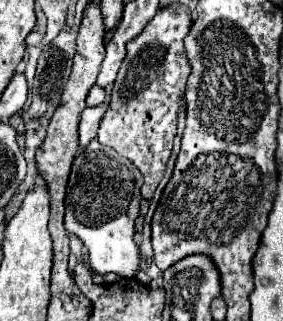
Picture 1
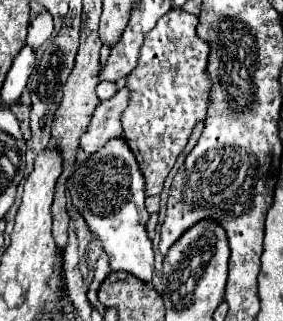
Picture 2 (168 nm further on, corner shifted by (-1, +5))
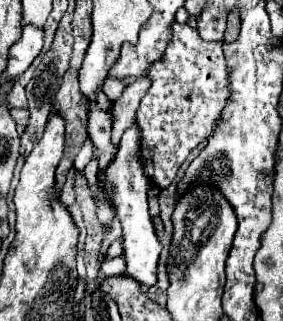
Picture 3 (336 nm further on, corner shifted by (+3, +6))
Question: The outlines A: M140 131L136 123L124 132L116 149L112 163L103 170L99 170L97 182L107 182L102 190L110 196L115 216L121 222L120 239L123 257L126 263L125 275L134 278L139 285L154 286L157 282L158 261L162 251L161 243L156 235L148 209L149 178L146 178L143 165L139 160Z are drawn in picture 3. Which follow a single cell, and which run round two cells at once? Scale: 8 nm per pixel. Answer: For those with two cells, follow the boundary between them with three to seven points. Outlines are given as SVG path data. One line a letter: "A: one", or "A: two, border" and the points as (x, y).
A: one

